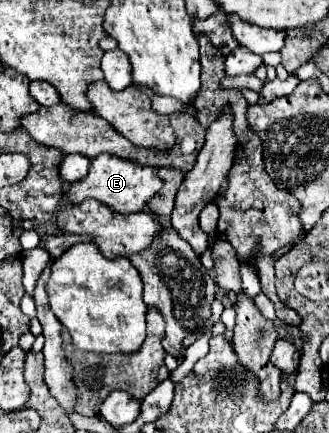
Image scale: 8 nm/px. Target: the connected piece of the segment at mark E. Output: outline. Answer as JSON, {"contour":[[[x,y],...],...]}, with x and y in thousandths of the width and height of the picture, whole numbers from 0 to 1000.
{"contour":[[[310,353],[280,367],[274,400],[207,436],[207,460],[213,469],[249,469],[255,460],[292,460],[304,469],[322,469],[334,483],[359,492],[419,492],[486,441],[486,432],[492,432],[492,413],[480,413],[468,386],[426,381],[413,372],[383,372],[334,353]]]}

